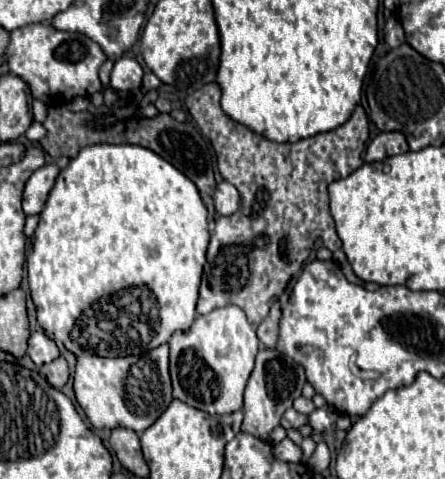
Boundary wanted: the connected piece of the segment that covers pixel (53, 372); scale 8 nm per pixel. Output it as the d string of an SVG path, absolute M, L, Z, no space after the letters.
M58 357L58 359L54 359L52 363L42 365L40 371L42 371L42 375L48 379L48 383L50 383L52 387L56 387L56 389L62 389L62 387L66 385L68 377L70 377L70 371L68 371L68 365L66 365L66 359L64 359L64 357Z

